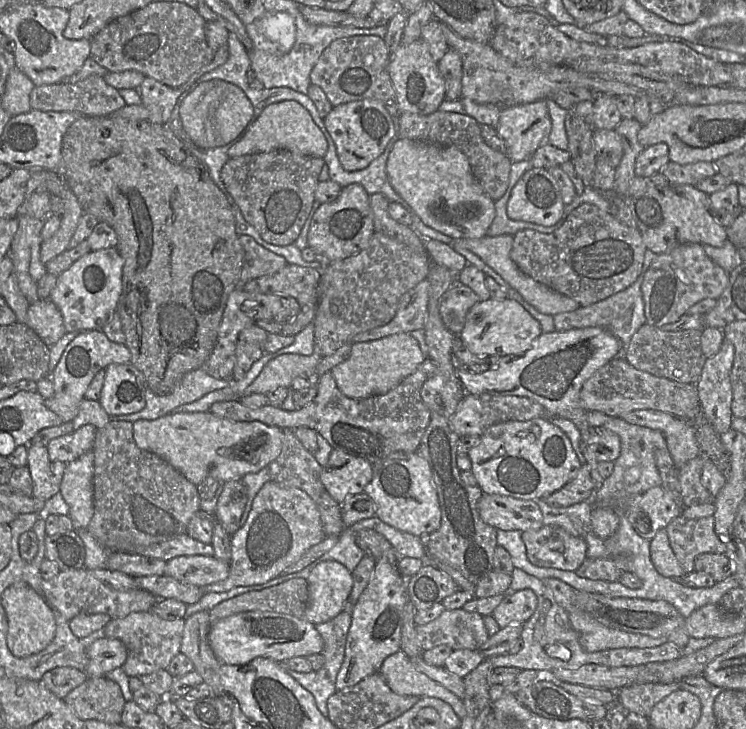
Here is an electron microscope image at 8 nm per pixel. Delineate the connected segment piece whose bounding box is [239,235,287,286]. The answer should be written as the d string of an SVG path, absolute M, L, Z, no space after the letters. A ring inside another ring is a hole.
M241 235L239 241L244 250L239 286L250 280L274 274L287 264L283 257L266 250L250 236Z

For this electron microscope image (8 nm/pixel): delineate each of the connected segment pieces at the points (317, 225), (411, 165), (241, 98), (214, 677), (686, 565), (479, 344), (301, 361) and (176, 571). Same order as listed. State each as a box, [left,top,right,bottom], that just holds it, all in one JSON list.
[[307,184,374,270],[386,138,495,239],[165,32,331,193],[180,611,225,695],[665,514,726,574],[458,297,541,358],[243,344,321,397],[164,556,230,587]]

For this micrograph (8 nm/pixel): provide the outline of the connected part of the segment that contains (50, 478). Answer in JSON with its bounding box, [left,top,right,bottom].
[27,444,66,501]

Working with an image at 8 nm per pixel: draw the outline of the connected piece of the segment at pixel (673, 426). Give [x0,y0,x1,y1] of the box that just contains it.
[663,418,700,467]

